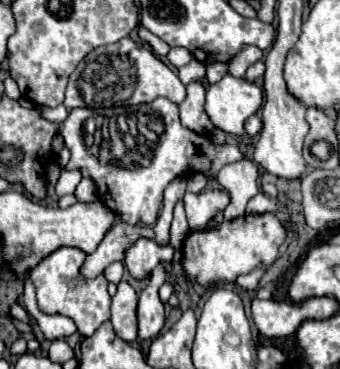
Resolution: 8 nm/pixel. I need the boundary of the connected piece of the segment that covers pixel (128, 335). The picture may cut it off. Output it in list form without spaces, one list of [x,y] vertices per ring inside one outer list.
[[[120,280],[118,292],[112,298],[110,322],[112,322],[113,329],[116,330],[116,334],[124,342],[134,342],[138,338],[138,334],[136,334],[136,304],[138,304],[138,296],[136,296],[134,288],[126,280]]]

